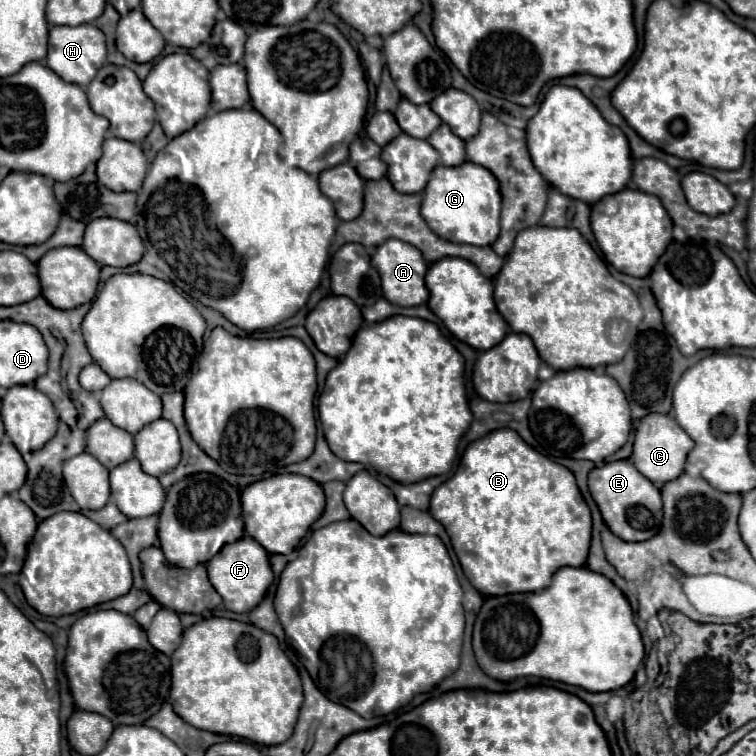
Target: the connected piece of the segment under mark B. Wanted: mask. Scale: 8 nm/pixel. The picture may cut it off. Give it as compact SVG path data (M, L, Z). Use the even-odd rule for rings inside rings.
M509 428L493 430L467 448L457 472L433 492L429 512L445 526L465 576L485 596L541 592L559 568L585 566L587 560L591 510L577 488L573 472L539 454Z

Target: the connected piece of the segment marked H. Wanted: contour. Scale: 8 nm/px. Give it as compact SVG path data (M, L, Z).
M81 24L81 26L51 26L49 28L49 54L47 54L47 66L57 72L65 82L73 82L77 86L87 86L97 70L105 64L107 48L105 48L105 36L97 26Z

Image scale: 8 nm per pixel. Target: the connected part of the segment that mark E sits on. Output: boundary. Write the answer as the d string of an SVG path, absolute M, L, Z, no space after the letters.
M631 460L607 462L605 466L597 466L589 474L589 492L597 502L601 516L609 530L625 542L643 542L653 538L663 520L663 502L659 488L641 476Z

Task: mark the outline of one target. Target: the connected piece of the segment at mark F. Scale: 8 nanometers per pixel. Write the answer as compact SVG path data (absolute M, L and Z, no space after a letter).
M243 536L237 542L225 544L221 552L207 562L207 572L213 588L221 594L223 604L231 612L249 612L253 610L265 596L267 588L273 582L273 572L269 566L269 552L257 544L251 536Z

